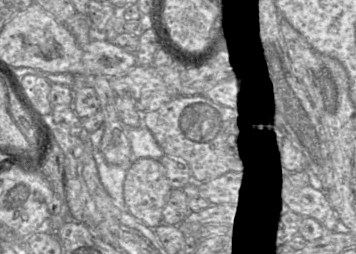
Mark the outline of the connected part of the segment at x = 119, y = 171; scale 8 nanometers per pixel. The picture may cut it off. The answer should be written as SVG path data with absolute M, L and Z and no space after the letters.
M105 125L90 133L93 157L100 180L111 196L114 205L122 211L127 211L127 206L124 201L124 181L128 166L110 164L105 160L100 150L100 143L104 131Z

